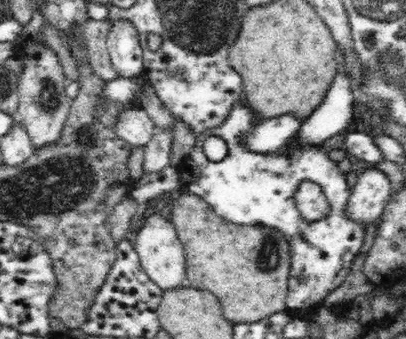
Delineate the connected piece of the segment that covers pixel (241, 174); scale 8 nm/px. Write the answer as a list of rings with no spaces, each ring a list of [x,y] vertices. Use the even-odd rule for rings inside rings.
[[[242,100],[236,103],[238,106],[231,106],[230,112],[222,124],[216,126],[216,130],[207,129],[206,132],[196,136],[191,153],[181,161],[176,169],[184,188],[192,195],[203,199],[208,206],[212,206],[216,210],[216,215],[224,218],[224,221],[231,224],[262,224],[262,226],[278,230],[286,240],[290,240],[290,256],[294,260],[290,266],[286,304],[290,313],[300,317],[308,310],[312,310],[314,305],[318,305],[330,292],[340,288],[340,284],[344,284],[352,268],[353,260],[364,245],[367,227],[348,219],[347,204],[351,198],[351,190],[346,183],[346,174],[338,168],[338,162],[326,157],[327,146],[304,145],[299,149],[279,150],[272,153],[250,150],[242,143],[242,138],[252,126],[260,122],[260,118],[250,108],[244,108]],[[210,136],[218,136],[227,144],[228,152],[224,159],[212,161],[204,155],[202,144]],[[306,179],[321,186],[330,205],[330,212],[324,218],[314,222],[304,218],[295,204],[296,187],[301,180]]]

